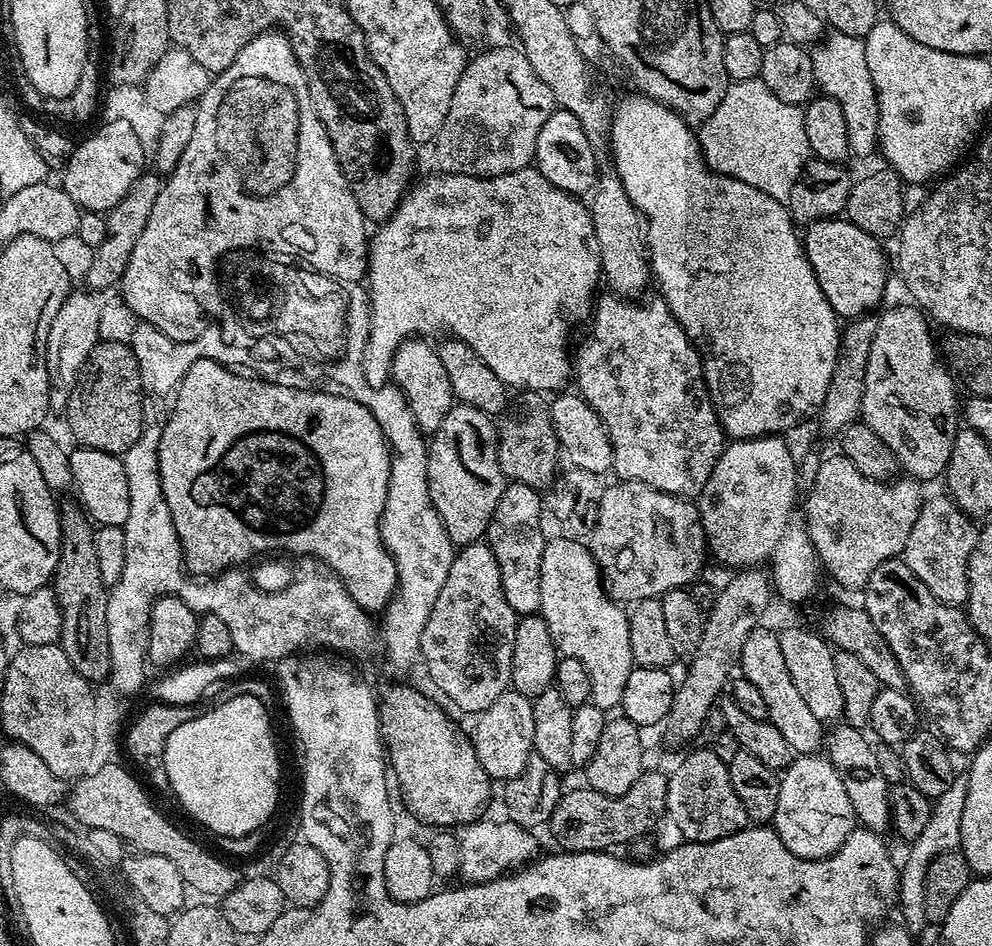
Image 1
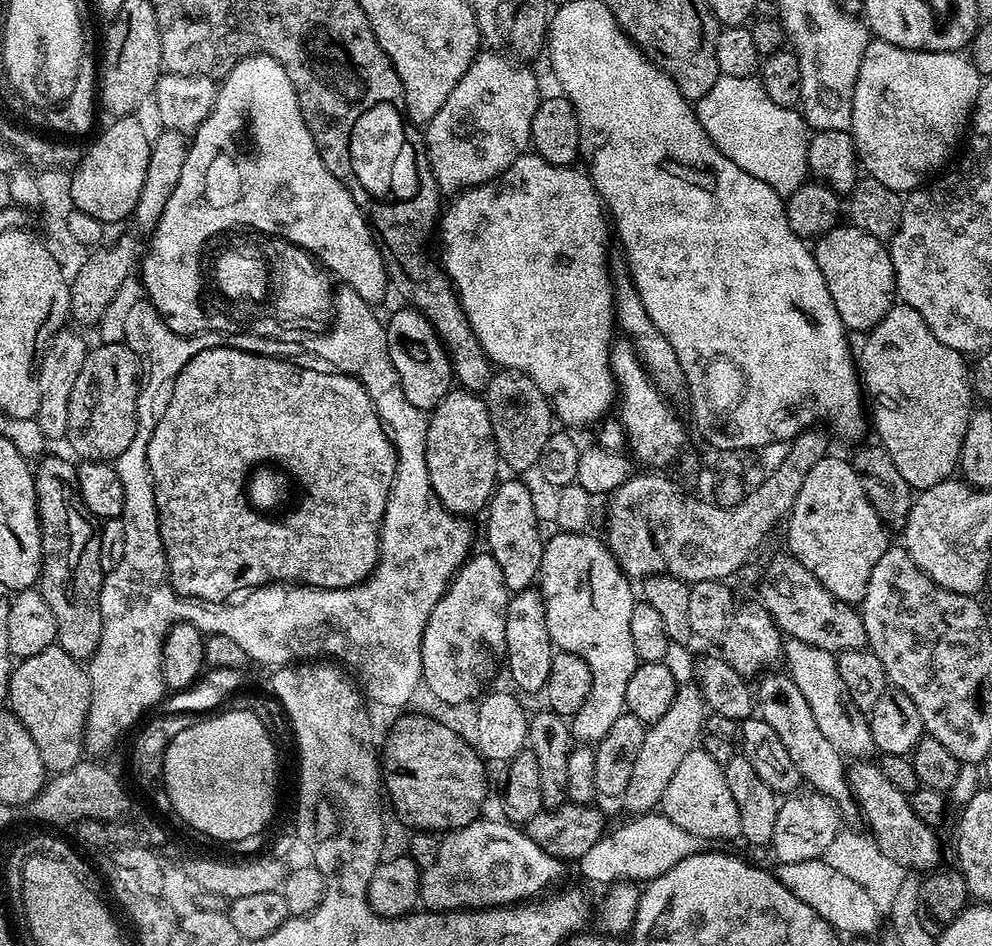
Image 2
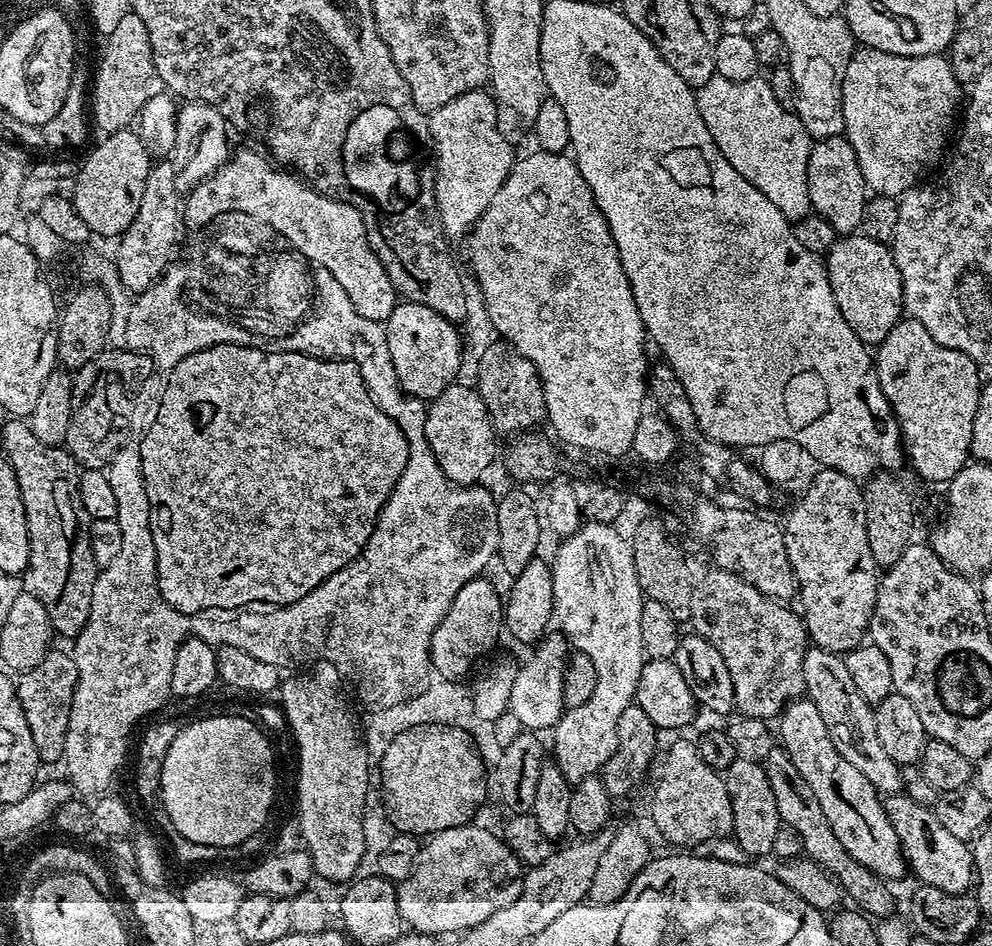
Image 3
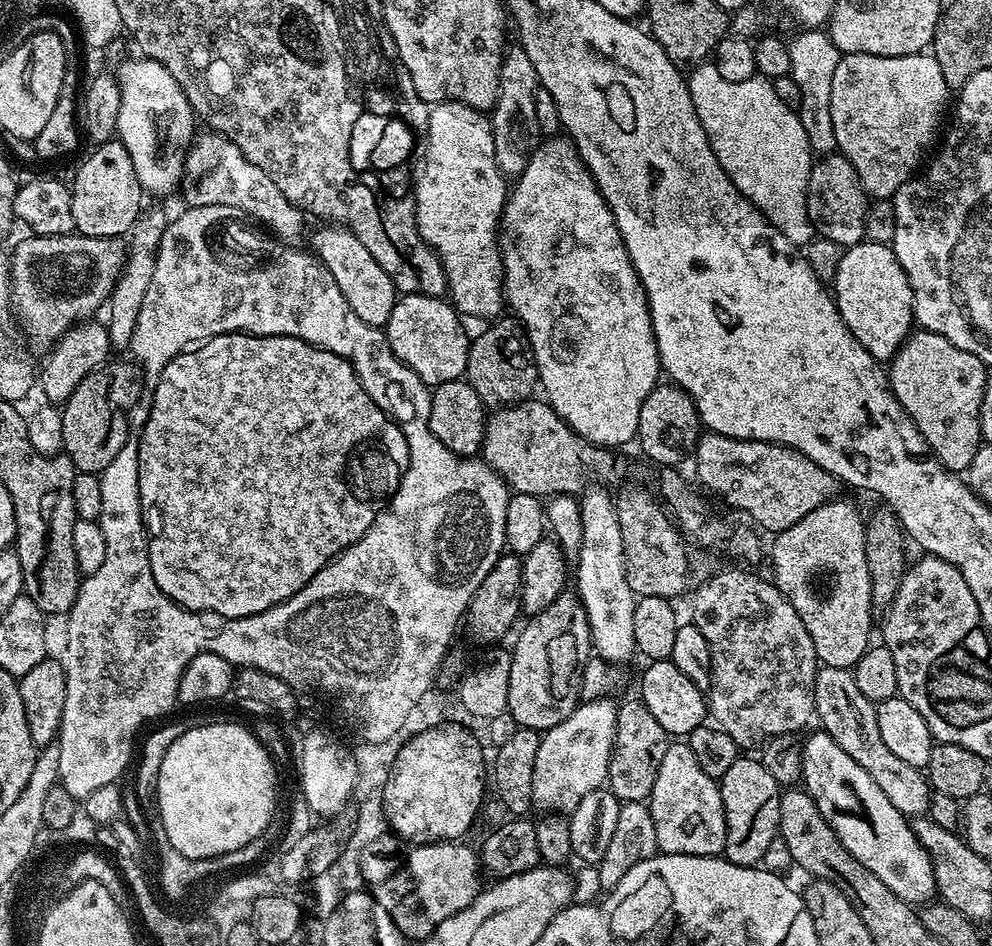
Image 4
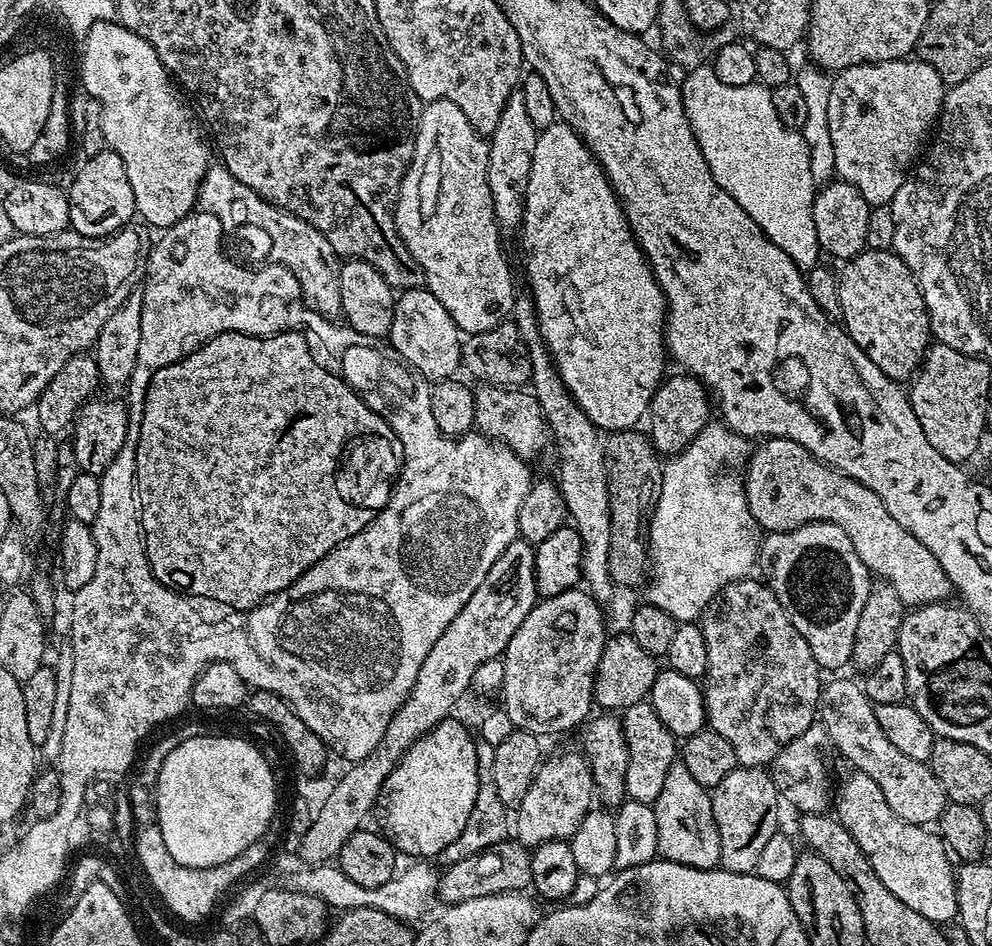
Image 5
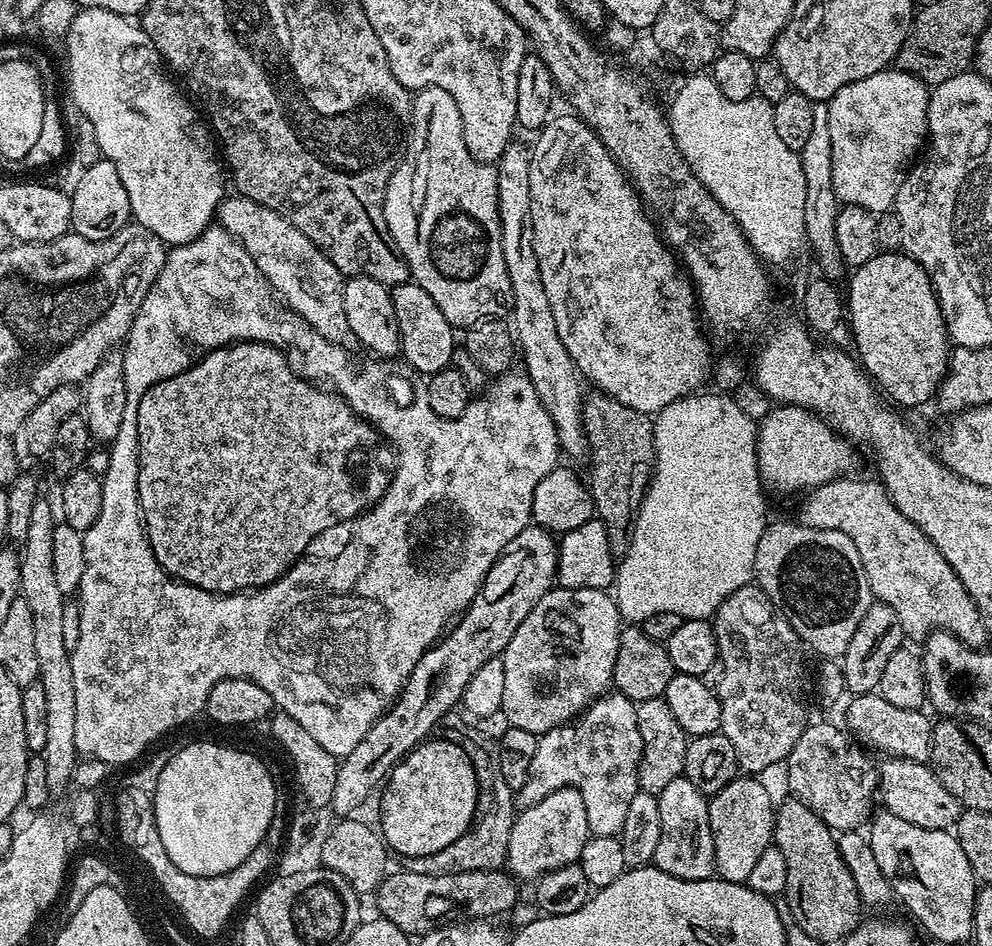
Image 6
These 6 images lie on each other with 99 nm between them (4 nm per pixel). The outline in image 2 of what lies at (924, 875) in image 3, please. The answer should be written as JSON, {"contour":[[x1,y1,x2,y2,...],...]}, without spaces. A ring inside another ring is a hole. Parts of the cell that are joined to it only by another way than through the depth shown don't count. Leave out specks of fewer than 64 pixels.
{"contour":[[853,759,847,765,846,771,848,785,856,800,859,815,862,820,864,816,865,822,868,823,867,831,875,840,878,850,907,870,935,869,939,865,936,863,940,860,940,840,936,837,937,829,931,828,929,824,922,822,922,818,918,818,918,814,914,814,909,793,896,789,887,780,886,774,882,774,879,763,871,759]]}

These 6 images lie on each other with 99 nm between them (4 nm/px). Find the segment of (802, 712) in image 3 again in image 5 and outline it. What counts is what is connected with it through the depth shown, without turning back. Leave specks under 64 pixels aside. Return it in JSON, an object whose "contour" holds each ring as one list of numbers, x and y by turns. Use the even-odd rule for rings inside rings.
{"contour":[[855,770,849,773,840,789,837,787,834,792,836,819,850,830,862,854,866,854,870,866,874,866,874,874,882,878,882,886,886,886,894,898,902,898,910,910,918,910,918,914,930,918,930,922,951,925,957,919,957,869,944,841,935,831,898,818,898,814,890,810,886,798,882,798,882,790,878,790,874,778]]}

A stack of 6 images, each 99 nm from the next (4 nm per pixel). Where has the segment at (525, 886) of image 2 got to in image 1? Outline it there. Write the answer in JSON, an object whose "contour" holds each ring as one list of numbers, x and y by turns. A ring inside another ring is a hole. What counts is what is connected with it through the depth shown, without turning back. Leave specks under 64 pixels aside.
{"contour":[[481,818,475,824,465,824,459,829,460,862,458,876,464,884,482,884,509,875,537,859,536,840,529,829,513,824,507,818,488,820]]}

